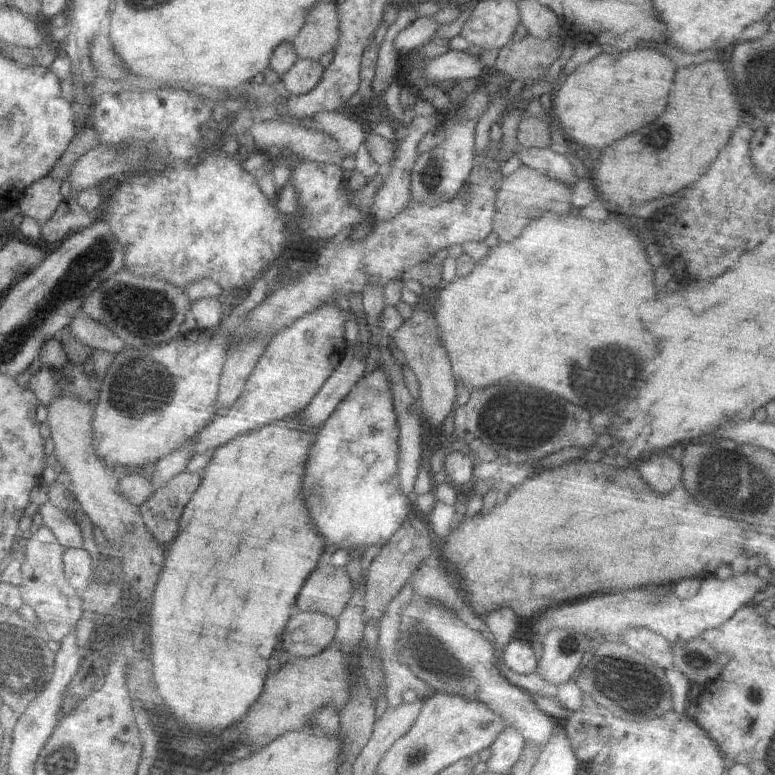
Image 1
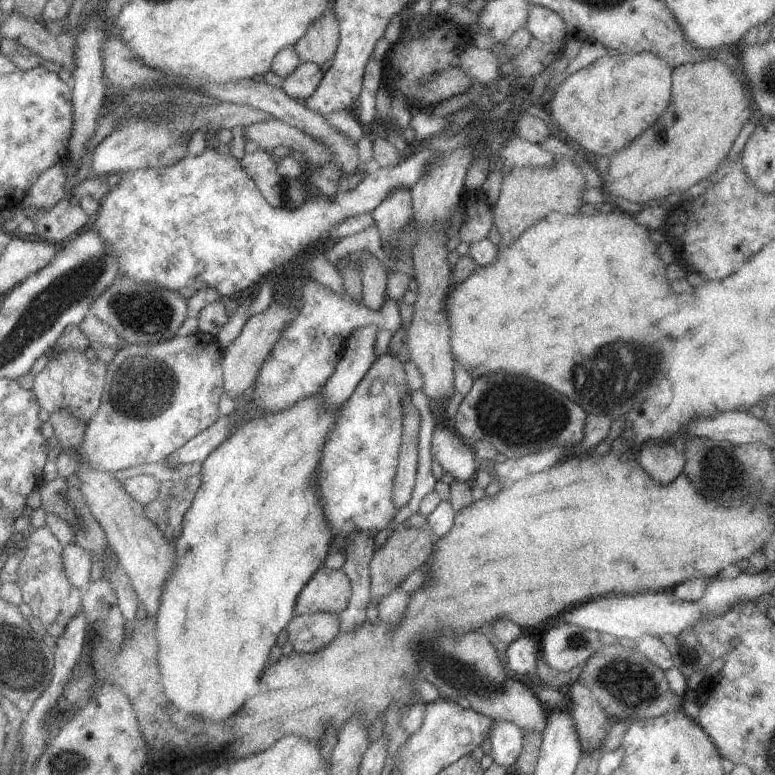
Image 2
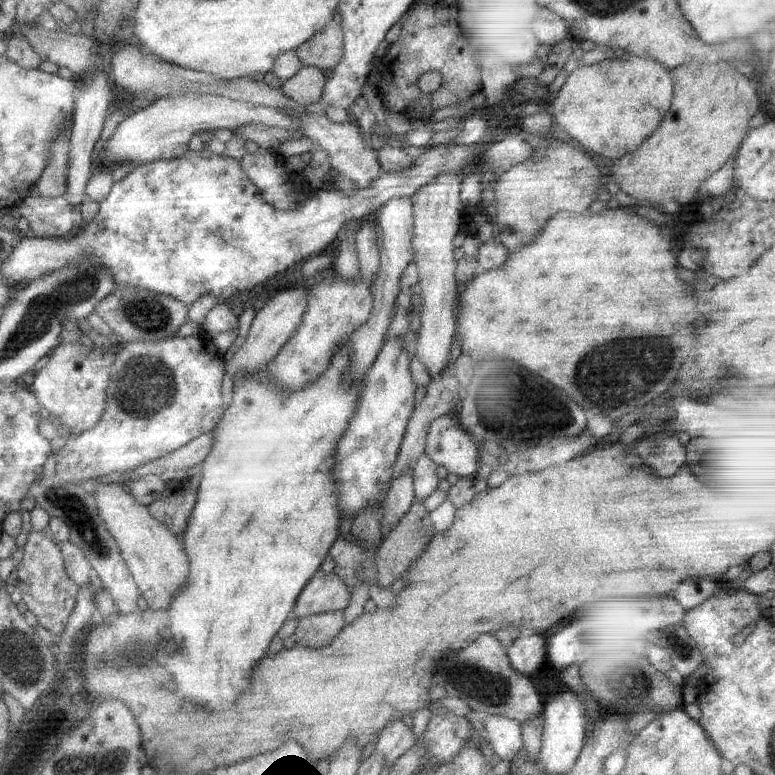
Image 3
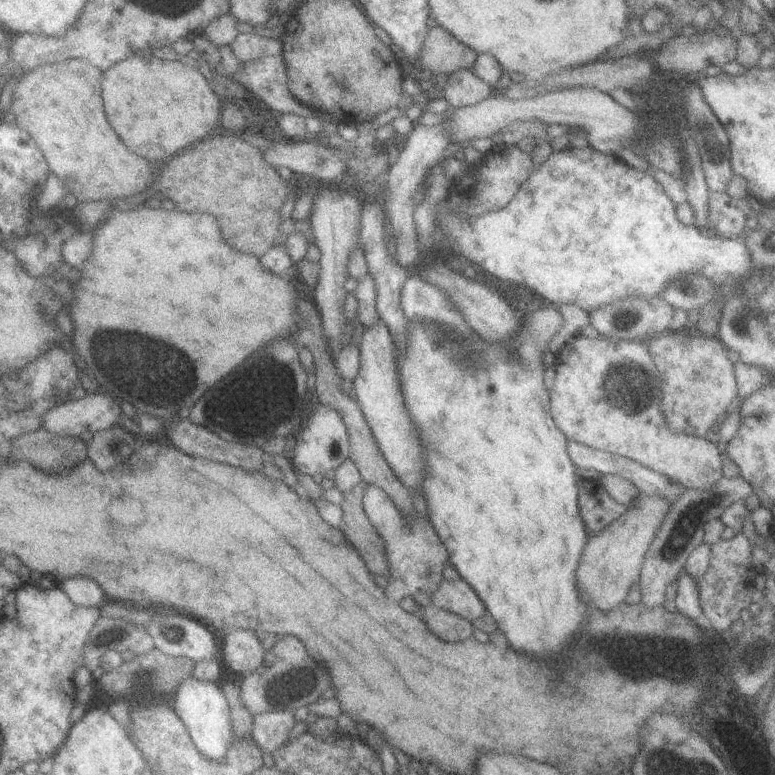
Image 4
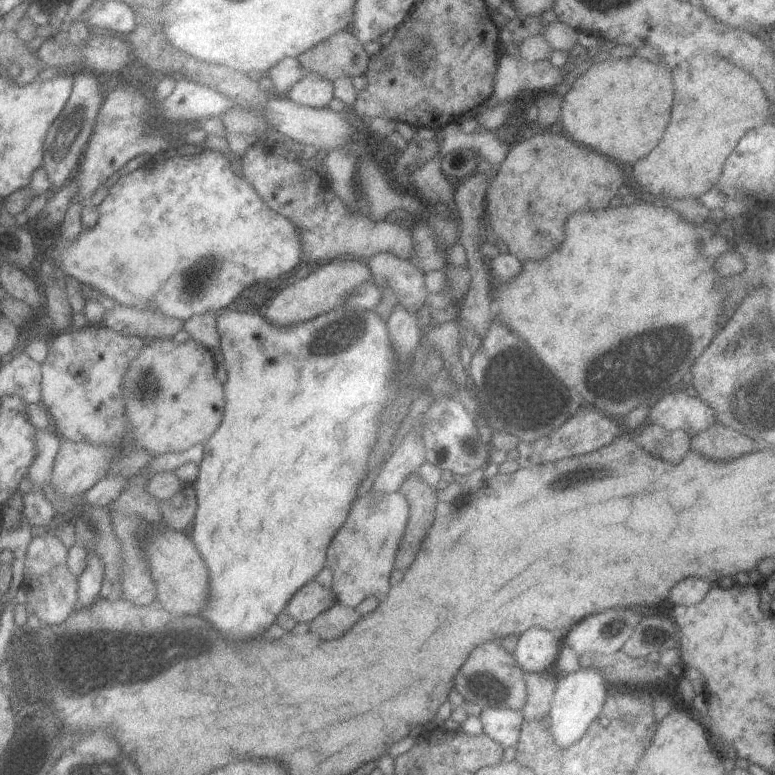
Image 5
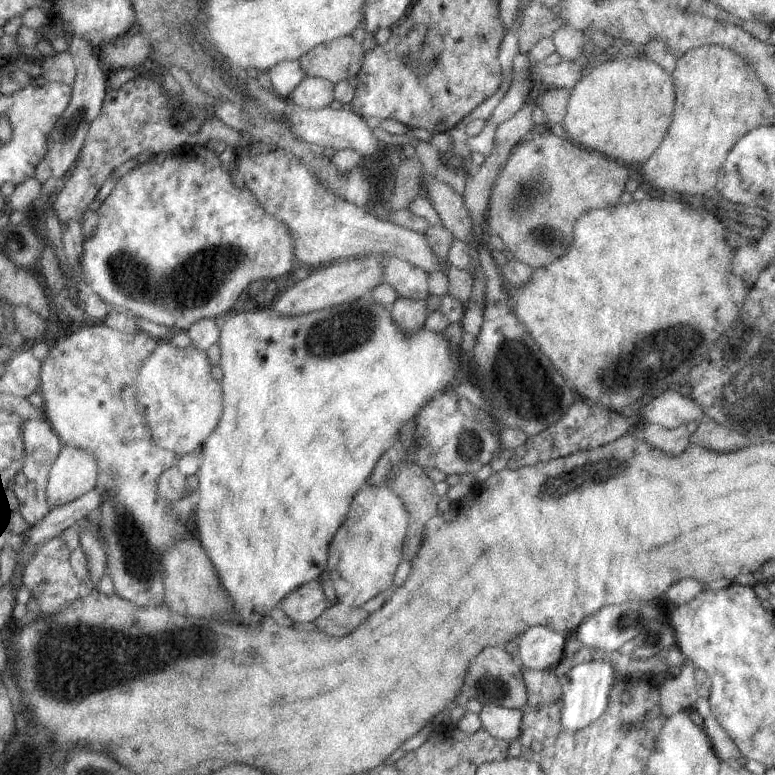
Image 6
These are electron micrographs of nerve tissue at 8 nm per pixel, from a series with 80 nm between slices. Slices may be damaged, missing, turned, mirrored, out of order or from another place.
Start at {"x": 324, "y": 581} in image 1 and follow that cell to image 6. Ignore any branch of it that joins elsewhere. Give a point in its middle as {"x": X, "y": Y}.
{"x": 305, "y": 604}

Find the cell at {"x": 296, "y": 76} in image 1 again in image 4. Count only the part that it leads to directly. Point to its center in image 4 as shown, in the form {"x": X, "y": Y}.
{"x": 463, "y": 89}

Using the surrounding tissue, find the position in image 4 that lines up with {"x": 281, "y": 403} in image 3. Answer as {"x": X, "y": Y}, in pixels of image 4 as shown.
{"x": 493, "y": 403}

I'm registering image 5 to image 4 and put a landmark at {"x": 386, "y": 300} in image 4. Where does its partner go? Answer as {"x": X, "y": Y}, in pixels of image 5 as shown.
{"x": 388, "y": 300}

